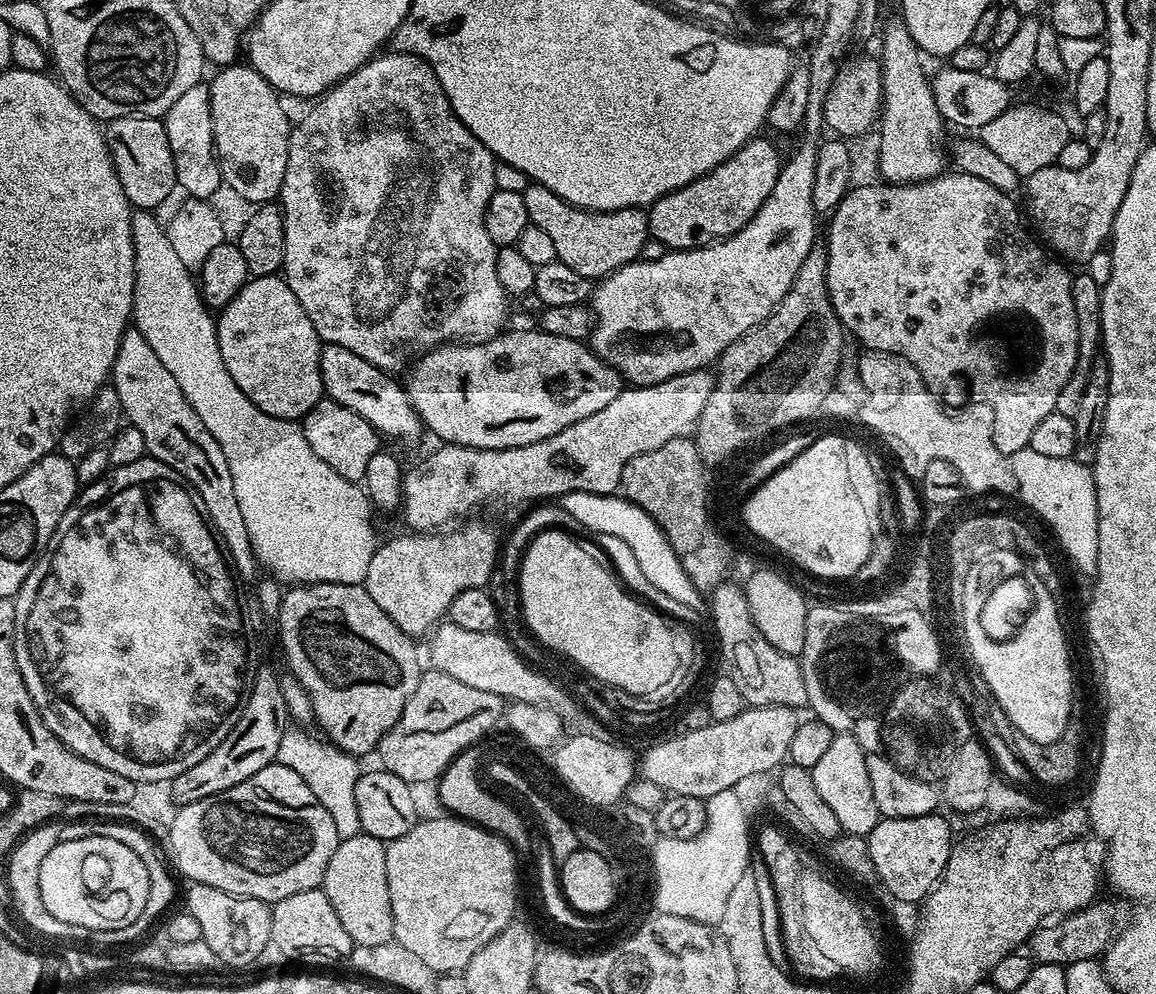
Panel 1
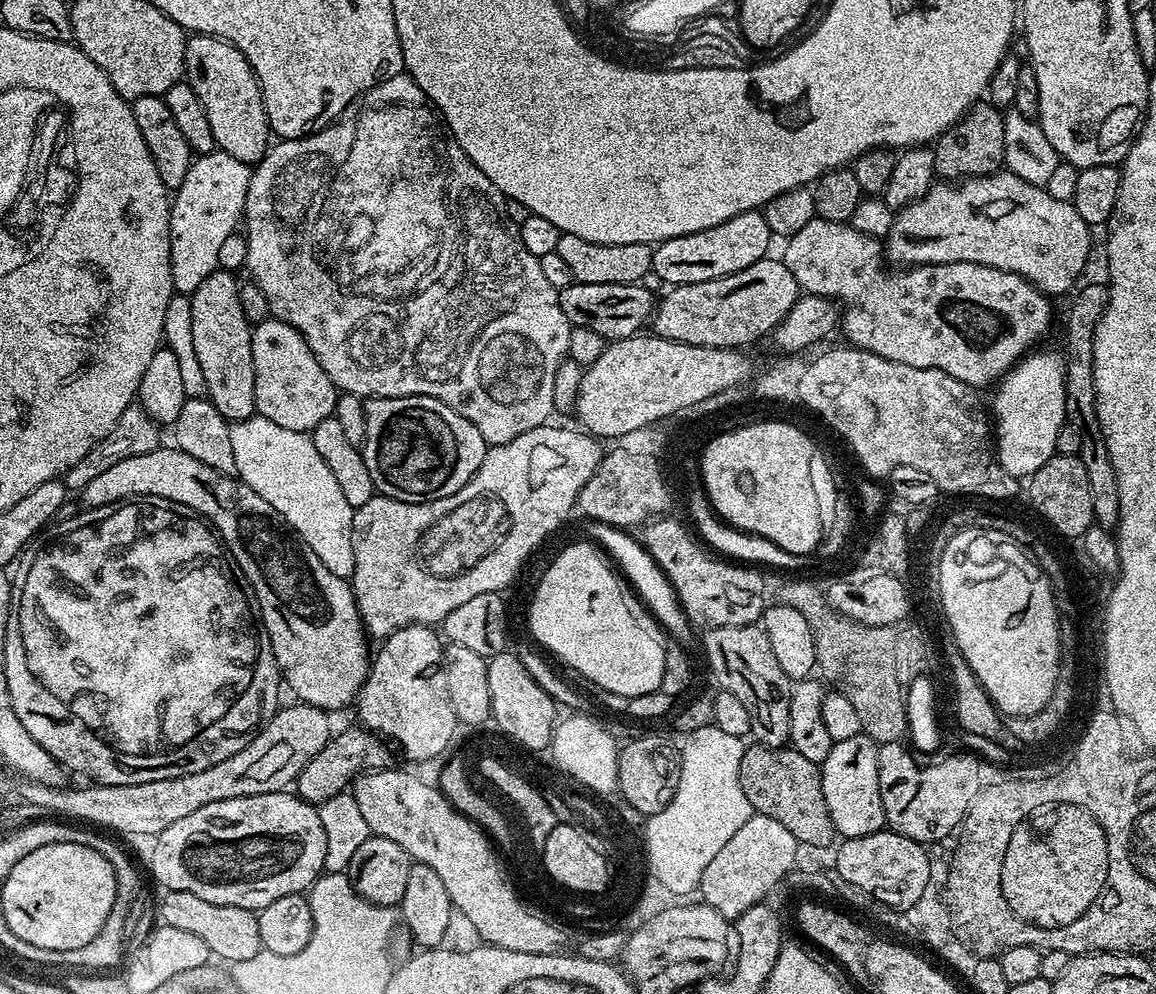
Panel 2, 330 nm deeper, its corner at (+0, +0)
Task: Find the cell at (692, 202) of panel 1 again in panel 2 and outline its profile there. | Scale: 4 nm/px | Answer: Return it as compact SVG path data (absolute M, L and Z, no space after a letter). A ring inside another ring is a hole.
M763 211L743 212L718 226L710 226L710 230L682 234L655 245L652 249L651 275L665 280L668 286L722 278L738 270L746 270L746 266L754 266L754 262L765 259L772 243L774 237L770 226L766 226Z

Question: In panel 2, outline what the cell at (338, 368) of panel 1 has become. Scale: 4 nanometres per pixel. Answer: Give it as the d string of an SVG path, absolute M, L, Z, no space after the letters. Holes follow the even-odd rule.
M424 396L374 397L365 399L363 403L366 438L362 451L366 470L370 470L370 478L379 495L411 504L446 498L462 490L478 466L482 466L482 458L488 452L489 445L484 443L482 434L478 434L478 426L466 422L466 418L450 410L450 406Z

